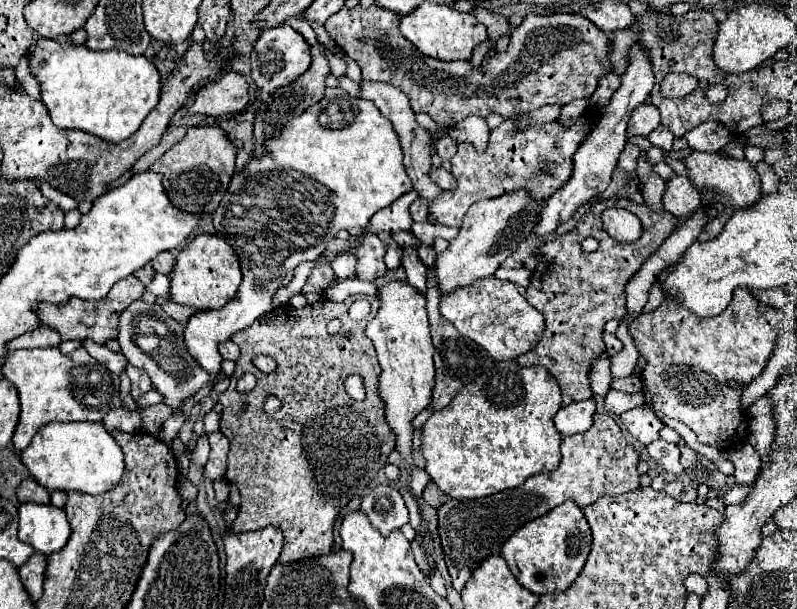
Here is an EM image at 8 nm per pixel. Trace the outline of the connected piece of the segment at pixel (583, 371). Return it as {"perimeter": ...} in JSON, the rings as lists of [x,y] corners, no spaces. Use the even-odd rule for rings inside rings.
{"perimeter":[[[606,200],[602,204],[594,204],[574,230],[538,248],[538,266],[530,278],[530,286],[526,288],[524,298],[546,318],[546,330],[540,344],[536,344],[534,350],[518,356],[518,364],[544,366],[560,384],[562,406],[592,398],[588,370],[594,356],[606,350],[602,340],[604,324],[612,318],[622,318],[626,314],[624,286],[650,258],[650,254],[654,254],[658,246],[672,234],[676,224],[676,216],[672,216],[666,210],[654,212],[648,204],[638,204],[632,200]],[[612,206],[624,208],[642,220],[644,232],[636,242],[618,242],[602,230],[600,214],[602,210]],[[588,236],[596,238],[600,246],[596,252],[584,254],[580,250],[580,242]]]}

